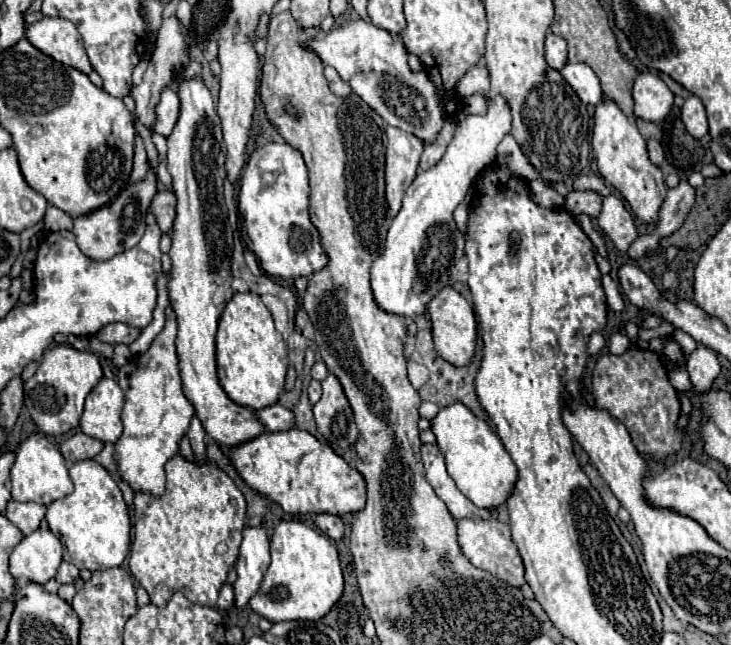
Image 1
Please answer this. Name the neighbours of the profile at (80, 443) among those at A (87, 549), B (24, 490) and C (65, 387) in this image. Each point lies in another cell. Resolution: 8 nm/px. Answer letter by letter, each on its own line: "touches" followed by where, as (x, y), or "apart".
A: touches (82, 460)
B: touches (62, 454)
C: touches (71, 432)

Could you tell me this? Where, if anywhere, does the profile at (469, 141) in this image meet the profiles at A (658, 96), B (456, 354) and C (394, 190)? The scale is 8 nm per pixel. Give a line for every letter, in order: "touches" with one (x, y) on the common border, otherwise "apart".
A: apart
B: touches (433, 297)
C: touches (403, 196)

